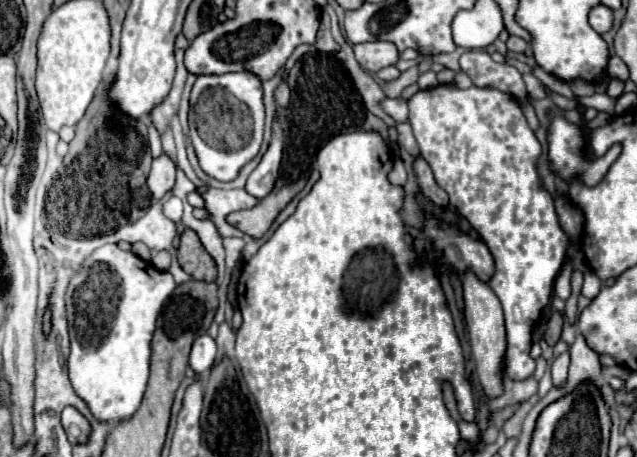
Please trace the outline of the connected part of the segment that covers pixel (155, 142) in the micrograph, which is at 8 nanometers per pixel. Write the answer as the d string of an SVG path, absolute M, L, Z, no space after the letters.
M148 124L148 126L150 126L150 150L152 150L152 156L154 156L154 158L158 158L158 156L162 154L160 134L158 134L158 130L156 130L152 124Z

